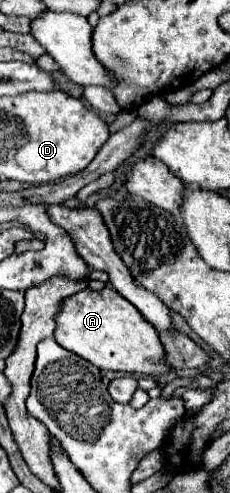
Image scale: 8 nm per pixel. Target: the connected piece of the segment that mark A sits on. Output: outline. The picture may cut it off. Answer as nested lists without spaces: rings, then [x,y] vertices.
[[[105,285],[101,291],[83,289],[67,297],[55,315],[55,325],[53,339],[99,369],[145,373],[153,377],[171,369],[165,363],[165,351],[153,325],[149,325],[149,321],[145,321],[141,313],[137,313],[137,309],[133,309],[133,305],[129,305],[129,301],[125,301],[125,297],[121,297],[111,285]]]

